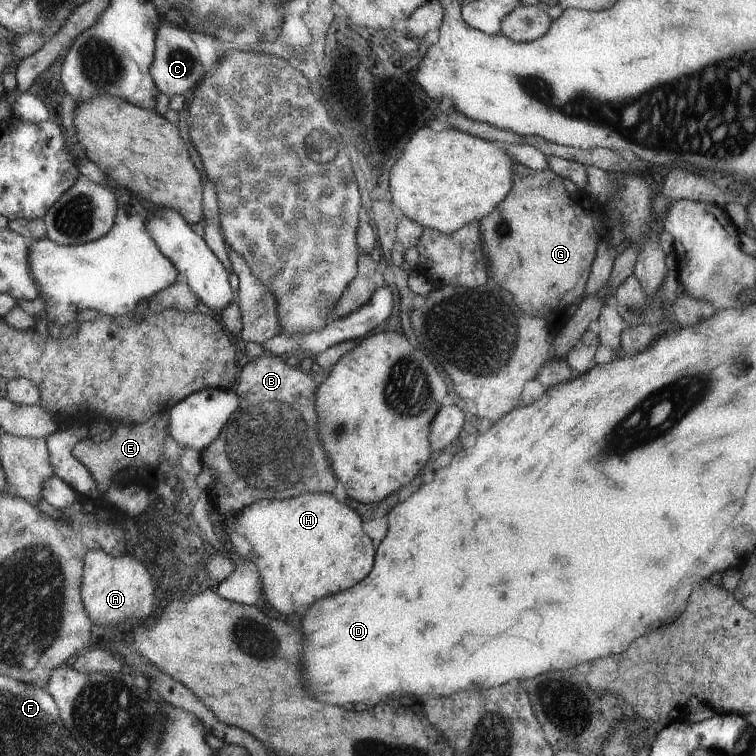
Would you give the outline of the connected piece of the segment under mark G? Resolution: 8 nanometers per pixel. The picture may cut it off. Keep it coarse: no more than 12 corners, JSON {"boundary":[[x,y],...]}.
{"boundary":[[521,166],[479,221],[489,278],[560,325],[602,226],[551,169]]}

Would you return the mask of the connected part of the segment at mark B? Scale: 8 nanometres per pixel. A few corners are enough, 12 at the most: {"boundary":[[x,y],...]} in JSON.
{"boundary":[[265,353],[201,452],[222,517],[330,495],[308,373]]}

